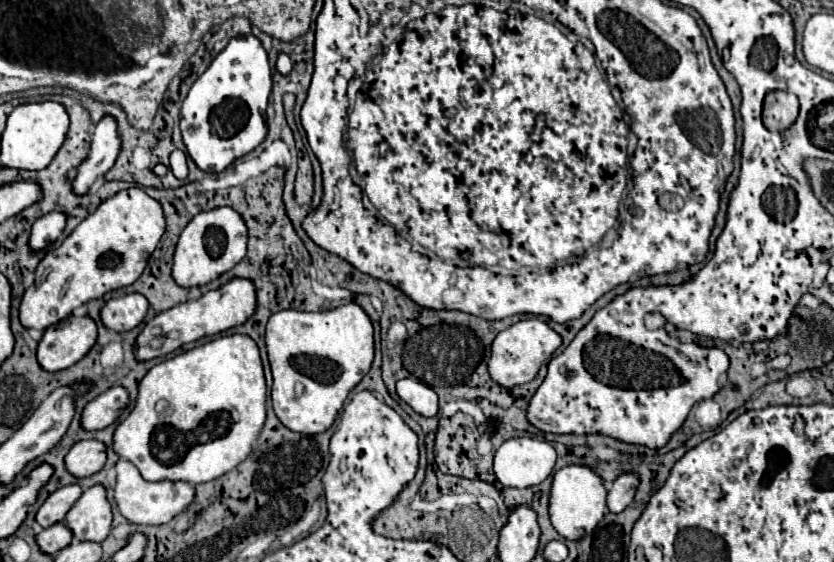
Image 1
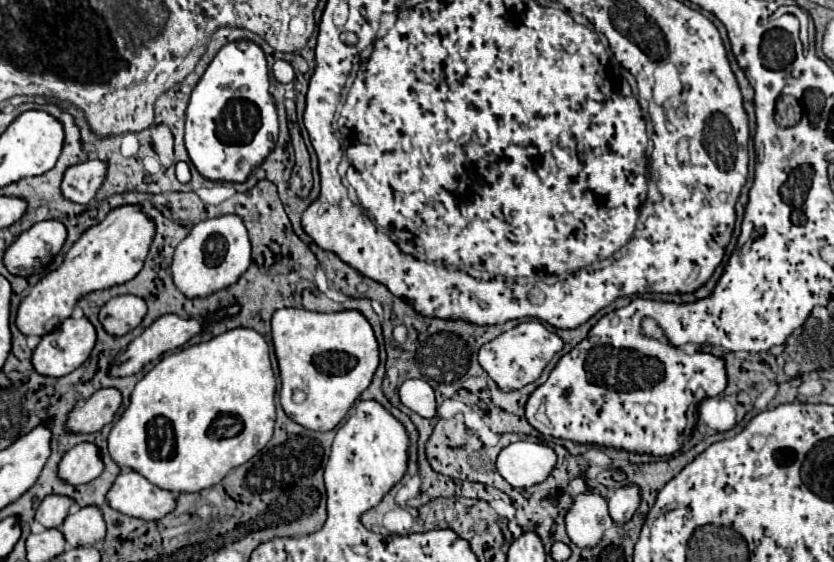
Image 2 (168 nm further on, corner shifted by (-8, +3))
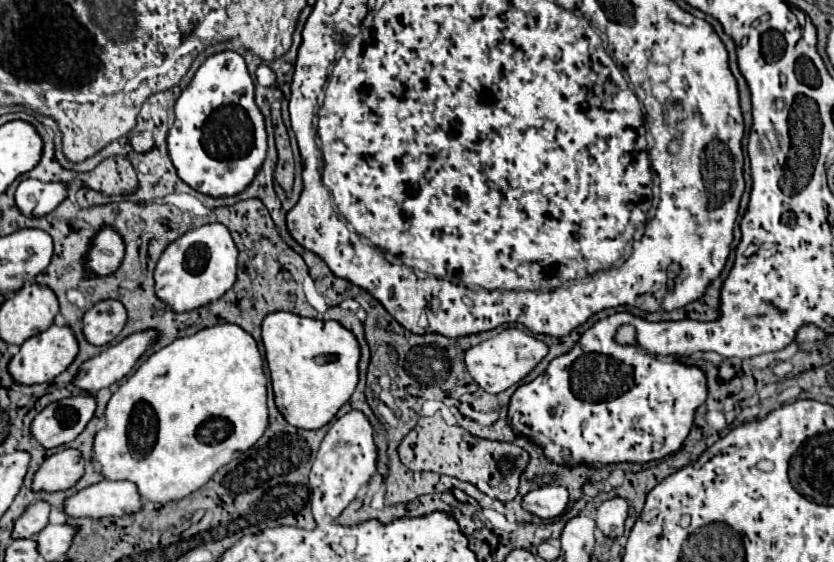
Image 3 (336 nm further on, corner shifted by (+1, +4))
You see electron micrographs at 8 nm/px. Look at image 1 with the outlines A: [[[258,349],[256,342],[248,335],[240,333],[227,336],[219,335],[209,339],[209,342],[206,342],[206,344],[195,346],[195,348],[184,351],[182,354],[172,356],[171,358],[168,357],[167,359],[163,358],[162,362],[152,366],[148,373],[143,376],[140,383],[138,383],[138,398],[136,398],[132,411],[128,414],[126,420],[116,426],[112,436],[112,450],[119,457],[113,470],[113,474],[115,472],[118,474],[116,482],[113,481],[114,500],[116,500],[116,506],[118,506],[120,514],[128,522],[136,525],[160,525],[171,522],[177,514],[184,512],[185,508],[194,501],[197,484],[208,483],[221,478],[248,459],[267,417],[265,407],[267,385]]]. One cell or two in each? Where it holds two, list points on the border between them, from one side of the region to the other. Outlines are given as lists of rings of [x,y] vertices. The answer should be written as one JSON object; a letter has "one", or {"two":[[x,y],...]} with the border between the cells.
{"A":{"two":[[119,458],[127,459],[147,481],[180,480],[195,486]]}}

